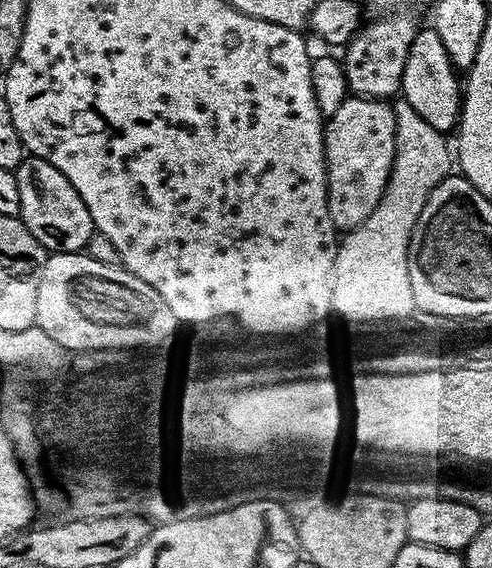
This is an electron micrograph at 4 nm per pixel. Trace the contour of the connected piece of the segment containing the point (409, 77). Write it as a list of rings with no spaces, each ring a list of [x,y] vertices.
[[[433,27],[419,28],[408,47],[408,59],[404,63],[400,90],[401,100],[408,102],[412,111],[416,111],[420,119],[424,119],[424,123],[436,127],[436,131],[446,135],[460,120],[463,96],[464,89],[460,84],[459,70],[455,69],[452,59],[448,59],[448,51],[445,50],[440,35],[436,35]]]

